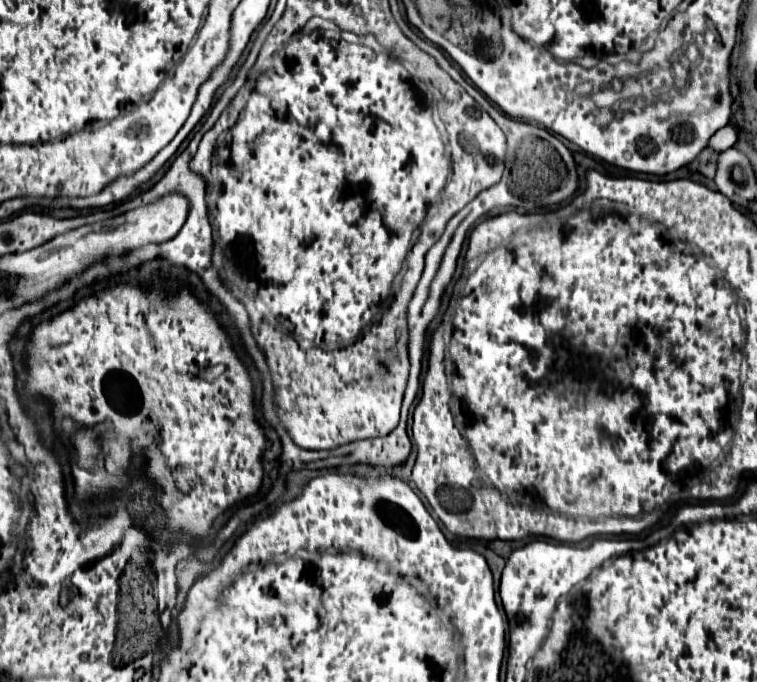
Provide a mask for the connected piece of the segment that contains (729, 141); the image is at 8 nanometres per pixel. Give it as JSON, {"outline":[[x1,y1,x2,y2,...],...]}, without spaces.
{"outline":[[725,125,723,129,719,129,719,133,715,133,709,141,709,147,715,151,725,151,729,147,733,147,737,141,737,129,733,125]]}

